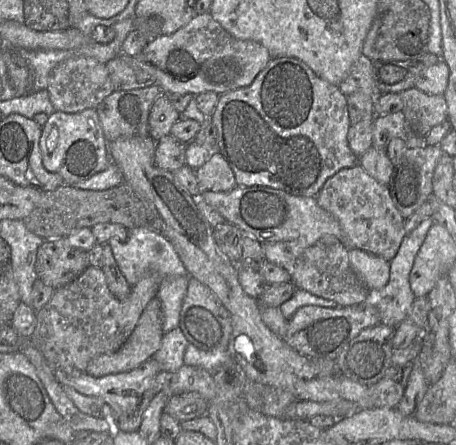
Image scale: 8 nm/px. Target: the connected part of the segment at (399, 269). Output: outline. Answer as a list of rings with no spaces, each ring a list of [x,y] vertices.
[[[433,218],[423,220],[413,231],[405,235],[395,257],[389,262],[390,277],[388,283],[380,289],[370,290],[366,299],[358,305],[371,305],[378,309],[380,323],[396,328],[411,312],[416,299],[409,282],[414,260],[425,241],[429,229],[435,224]]]

